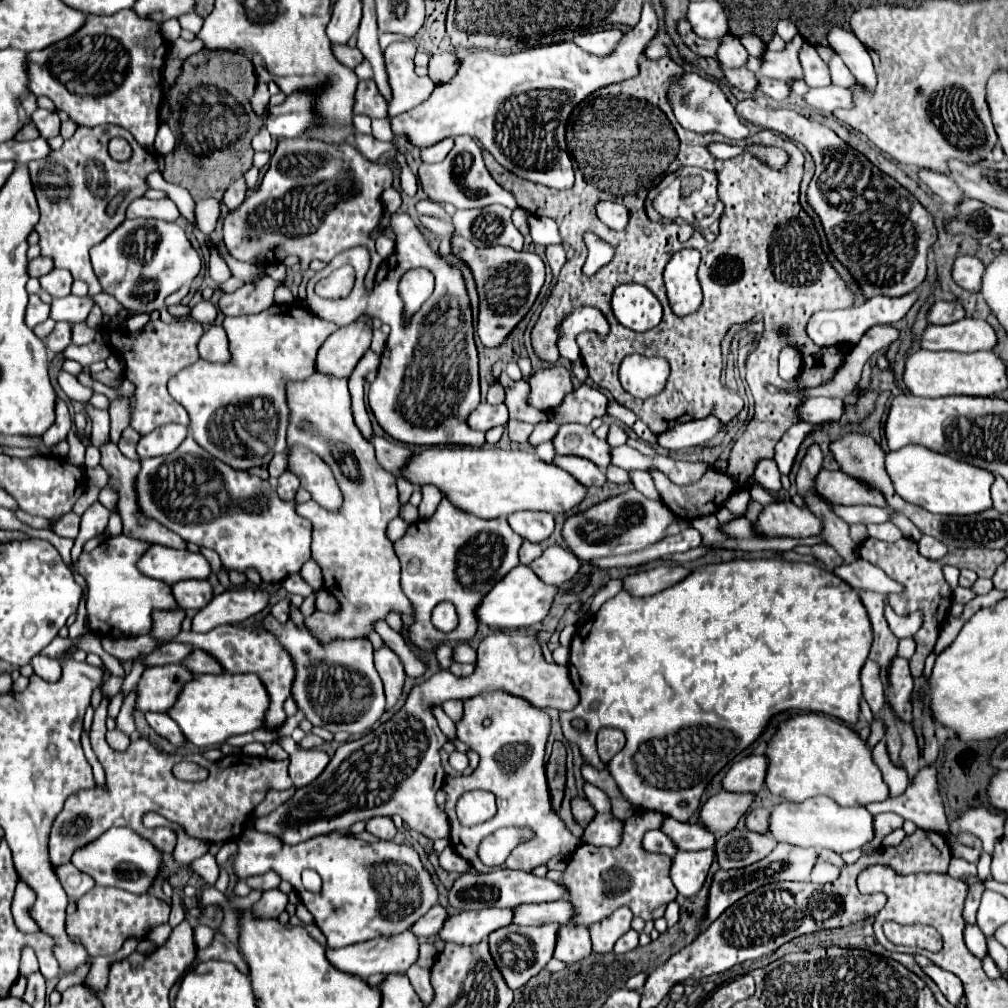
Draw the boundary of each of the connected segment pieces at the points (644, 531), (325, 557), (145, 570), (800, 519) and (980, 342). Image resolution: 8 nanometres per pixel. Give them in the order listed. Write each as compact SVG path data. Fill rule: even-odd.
M630 488L628 492L606 498L604 502L598 502L584 512L566 516L562 538L574 556L578 556L580 560L592 560L600 556L630 554L642 550L664 538L664 530L672 522L672 512L662 502L650 500L636 488Z
M312 374L306 382L286 384L286 404L290 406L288 446L306 444L334 472L342 490L342 510L322 510L315 501L296 504L296 514L312 522L312 558L322 570L324 588L336 598L338 612L314 612L304 620L306 628L320 640L368 638L378 618L386 620L390 612L414 616L414 609L400 588L400 562L386 536L386 526L398 516L398 490L394 474L378 466L374 448L360 434L352 420L348 378L330 378Z
M152 544L142 554L142 558L138 558L136 566L142 574L162 580L166 584L176 584L188 578L206 580L210 576L210 564L202 554L192 554L188 550L174 550L158 544Z
M784 500L764 506L752 528L766 538L806 538L816 536L822 524L808 508L798 508Z
M970 316L946 326L926 326L920 340L920 348L954 352L990 350L994 344L996 334L990 324L986 320L974 320Z

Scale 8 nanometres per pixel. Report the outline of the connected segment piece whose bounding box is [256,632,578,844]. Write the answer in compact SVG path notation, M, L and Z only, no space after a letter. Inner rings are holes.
M490 634L478 646L478 666L472 676L456 678L450 670L440 670L426 682L414 686L400 712L372 734L340 744L322 776L306 788L298 788L288 802L268 816L256 818L256 830L278 836L284 844L298 844L318 834L346 832L358 820L398 814L410 828L430 840L448 838L448 820L444 820L444 812L434 802L444 782L438 752L446 736L436 728L436 718L430 708L450 698L466 700L484 690L506 690L528 700L536 708L552 706L558 710L572 710L578 704L578 692L570 682L568 668L548 664L536 636Z

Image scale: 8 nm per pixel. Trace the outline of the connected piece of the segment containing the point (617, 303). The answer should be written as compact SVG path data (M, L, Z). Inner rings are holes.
M620 284L612 292L612 310L616 320L634 332L646 332L662 320L662 304L642 284Z

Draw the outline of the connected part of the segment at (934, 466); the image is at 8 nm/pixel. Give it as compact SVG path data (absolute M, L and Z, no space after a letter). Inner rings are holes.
M910 444L902 450L886 454L886 472L894 484L896 494L902 500L914 506L922 506L932 514L966 516L992 508L990 486L994 482L994 476L982 468L954 460L948 454L938 454L934 450Z

